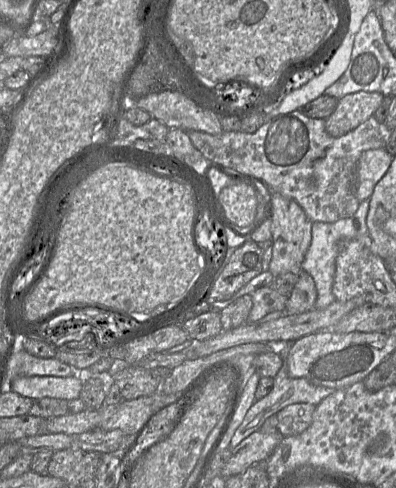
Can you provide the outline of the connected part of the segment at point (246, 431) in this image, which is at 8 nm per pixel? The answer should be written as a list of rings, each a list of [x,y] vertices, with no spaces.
[[[293,342],[286,343],[285,347],[280,351],[280,356],[283,359],[283,365],[278,374],[274,377],[273,389],[265,397],[257,400],[250,407],[241,425],[235,431],[229,449],[232,451],[248,436],[252,433],[261,430],[264,422],[271,416],[276,415],[279,411],[285,407],[296,403],[309,403],[318,405],[323,399],[335,392],[336,389],[328,388],[324,386],[317,386],[304,378],[292,378],[288,373],[287,358],[290,351],[290,347]]]

